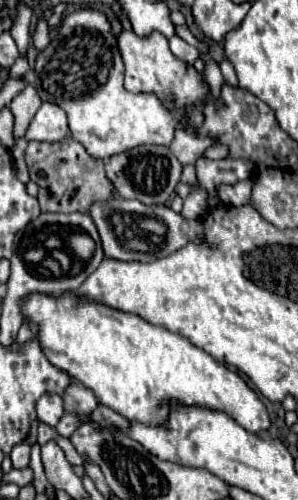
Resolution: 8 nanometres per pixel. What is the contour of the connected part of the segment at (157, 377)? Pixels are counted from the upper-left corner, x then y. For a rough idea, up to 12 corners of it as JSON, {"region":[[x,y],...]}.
{"region":[[68,292],[22,314],[46,358],[130,422],[170,404],[252,434],[266,406],[180,334]]}

